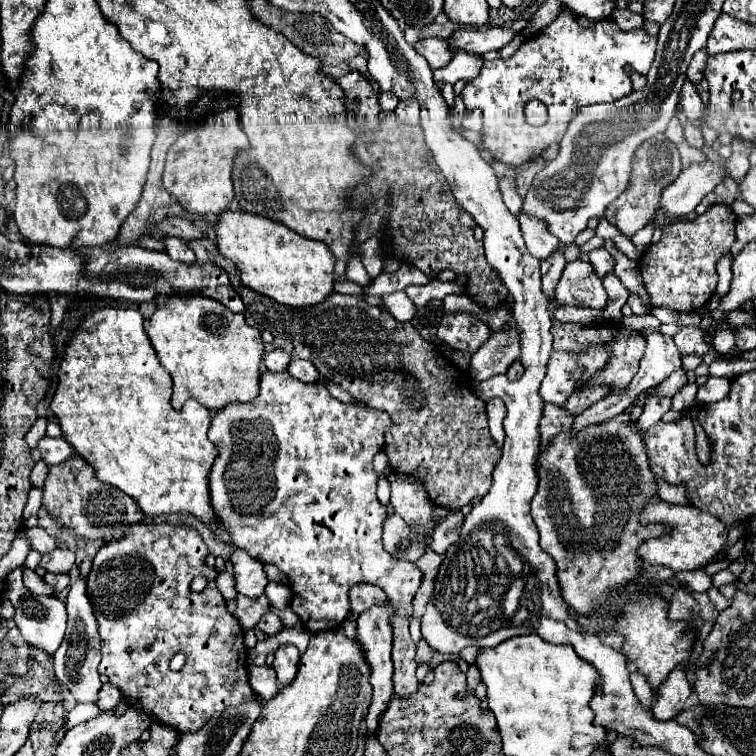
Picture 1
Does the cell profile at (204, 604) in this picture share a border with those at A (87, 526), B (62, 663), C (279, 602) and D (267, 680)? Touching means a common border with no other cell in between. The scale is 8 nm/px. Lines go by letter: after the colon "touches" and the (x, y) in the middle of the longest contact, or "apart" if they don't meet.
A: touches (122, 535)
B: touches (97, 626)
C: apart
D: touches (248, 681)

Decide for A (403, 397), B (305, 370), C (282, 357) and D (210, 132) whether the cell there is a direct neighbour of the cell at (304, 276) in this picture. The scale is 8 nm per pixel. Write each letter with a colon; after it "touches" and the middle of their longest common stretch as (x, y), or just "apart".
A: touches (283, 304)
B: apart
C: apart
D: touches (225, 210)

